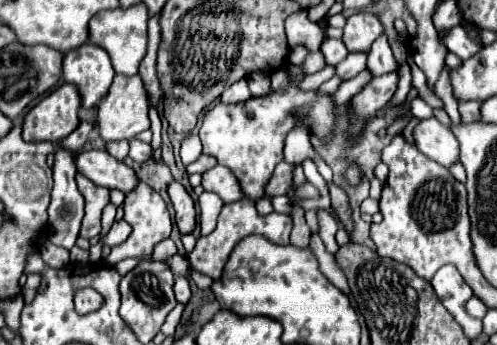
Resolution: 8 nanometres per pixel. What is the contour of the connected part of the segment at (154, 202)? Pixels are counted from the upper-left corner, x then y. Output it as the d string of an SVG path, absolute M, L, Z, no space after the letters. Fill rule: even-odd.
M138 183L138 187L134 191L126 193L126 199L124 199L124 219L132 225L132 233L130 233L130 237L122 245L112 247L110 255L106 257L106 263L110 267L114 267L118 261L122 261L126 257L134 257L134 259L140 259L140 261L150 261L154 247L160 241L168 239L170 233L172 233L172 219L170 219L170 213L166 209L164 199L152 187L148 187L146 183Z

